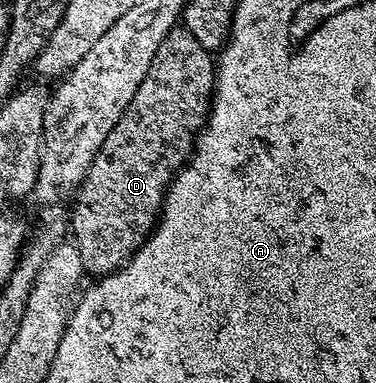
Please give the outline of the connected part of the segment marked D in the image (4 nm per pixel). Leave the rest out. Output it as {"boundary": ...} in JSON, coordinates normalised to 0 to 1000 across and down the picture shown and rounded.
{"boundary":[[[484,63],[457,68],[452,84],[439,94],[439,104],[428,104],[428,125],[418,125],[418,146],[407,146],[407,167],[396,167],[396,188],[386,188],[386,209],[375,209],[375,230],[364,230],[364,251],[354,251],[343,282],[332,282],[332,292],[322,303],[316,324],[301,334],[301,345],[290,345],[290,355],[279,355],[279,376],[269,376],[247,428],[234,439],[231,457],[221,462],[221,473],[197,509],[197,514],[202,512],[199,540],[189,548],[189,580],[184,569],[184,611],[199,645],[215,658],[223,718],[261,731],[279,723],[282,715],[311,710],[364,661],[391,629],[391,614],[412,598],[434,543],[434,509],[444,504],[455,467],[487,441],[497,415],[508,410],[508,397],[519,389],[519,363],[529,342],[551,324],[551,303],[561,292],[561,261],[572,253],[574,180],[577,162],[564,133],[535,125],[535,115],[513,94],[513,84],[503,84]]]}

